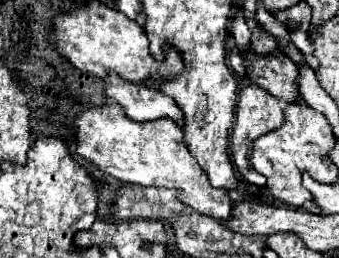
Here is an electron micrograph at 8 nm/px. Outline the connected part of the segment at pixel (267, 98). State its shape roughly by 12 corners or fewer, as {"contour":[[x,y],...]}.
{"contour":[[258,85],[240,91],[232,159],[262,185],[248,159],[254,139],[282,127],[284,109]]}

